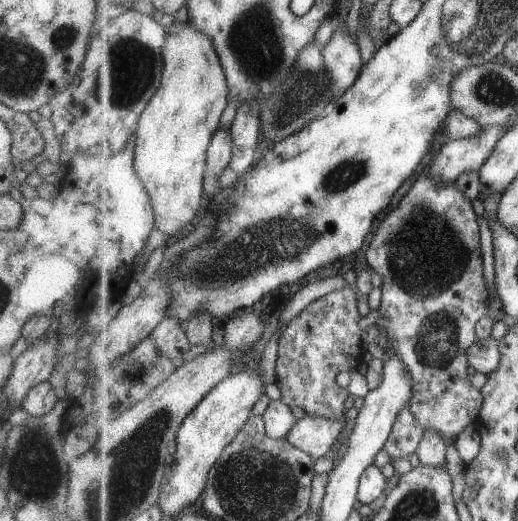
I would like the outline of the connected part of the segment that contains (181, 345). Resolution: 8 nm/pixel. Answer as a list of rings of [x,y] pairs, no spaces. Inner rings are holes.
[[[166,316],[151,336],[158,343],[159,350],[173,361],[183,358],[183,354],[191,348],[185,324],[175,317]]]

